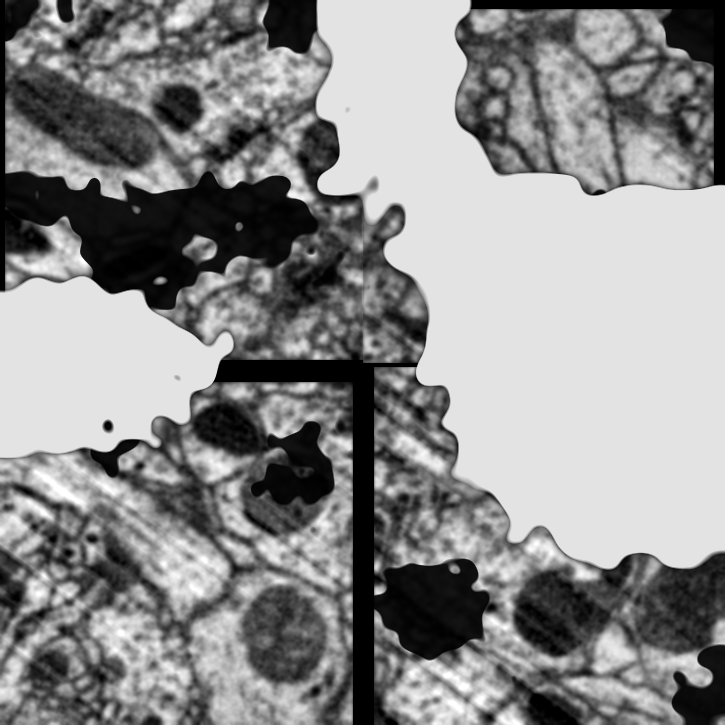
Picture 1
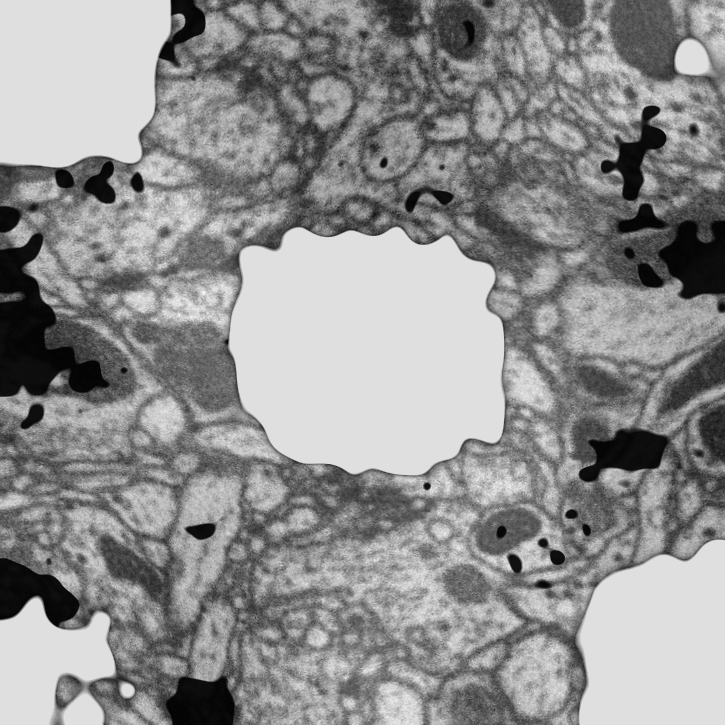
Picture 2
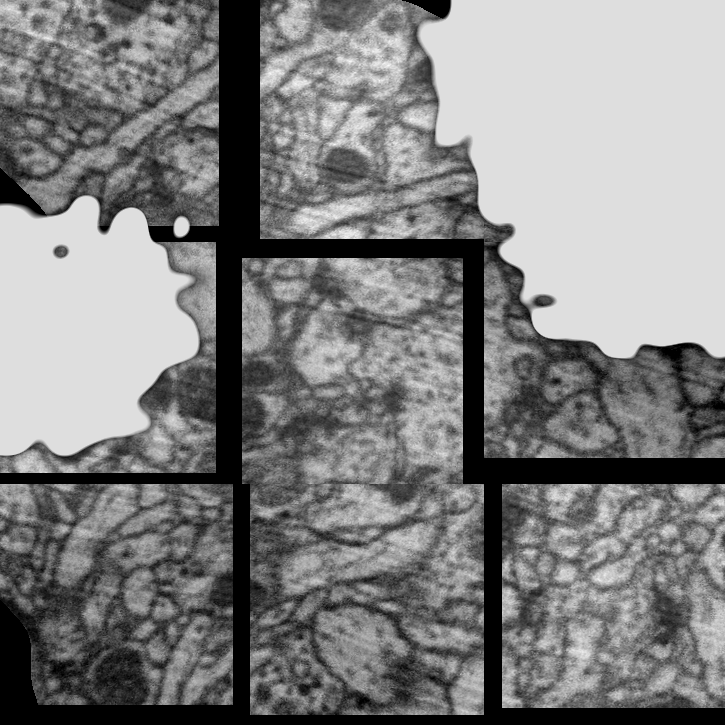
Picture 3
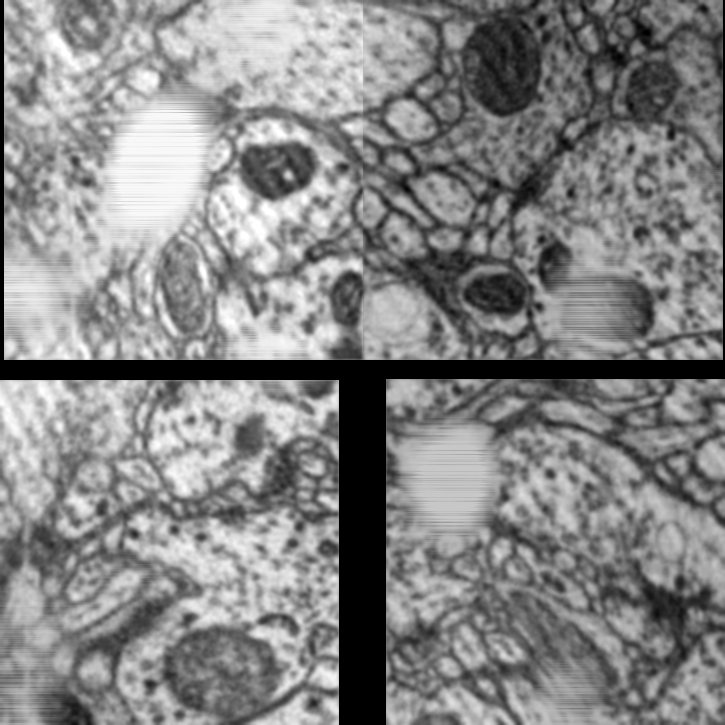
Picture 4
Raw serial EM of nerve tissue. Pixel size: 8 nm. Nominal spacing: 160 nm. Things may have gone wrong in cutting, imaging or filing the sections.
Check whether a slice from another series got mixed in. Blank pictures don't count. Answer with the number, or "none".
4

